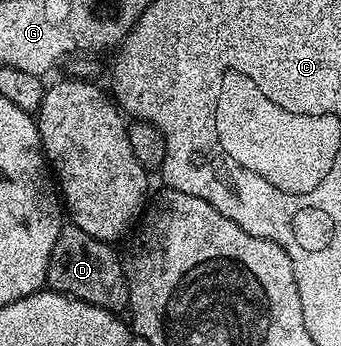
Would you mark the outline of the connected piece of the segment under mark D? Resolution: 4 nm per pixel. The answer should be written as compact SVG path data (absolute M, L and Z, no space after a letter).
M74 225L61 227L58 241L54 241L54 253L50 253L47 286L95 307L120 313L128 307L128 276L124 274L122 259L112 247L115 246L111 242L90 237L90 233Z

